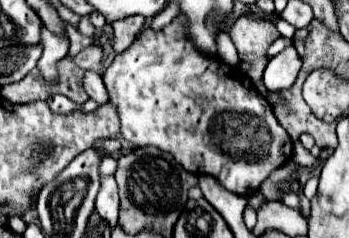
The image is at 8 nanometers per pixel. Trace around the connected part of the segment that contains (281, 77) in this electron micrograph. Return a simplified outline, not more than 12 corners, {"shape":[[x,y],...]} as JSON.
{"shape":[[293,46],[273,56],[265,68],[267,90],[291,88],[301,68]]}

